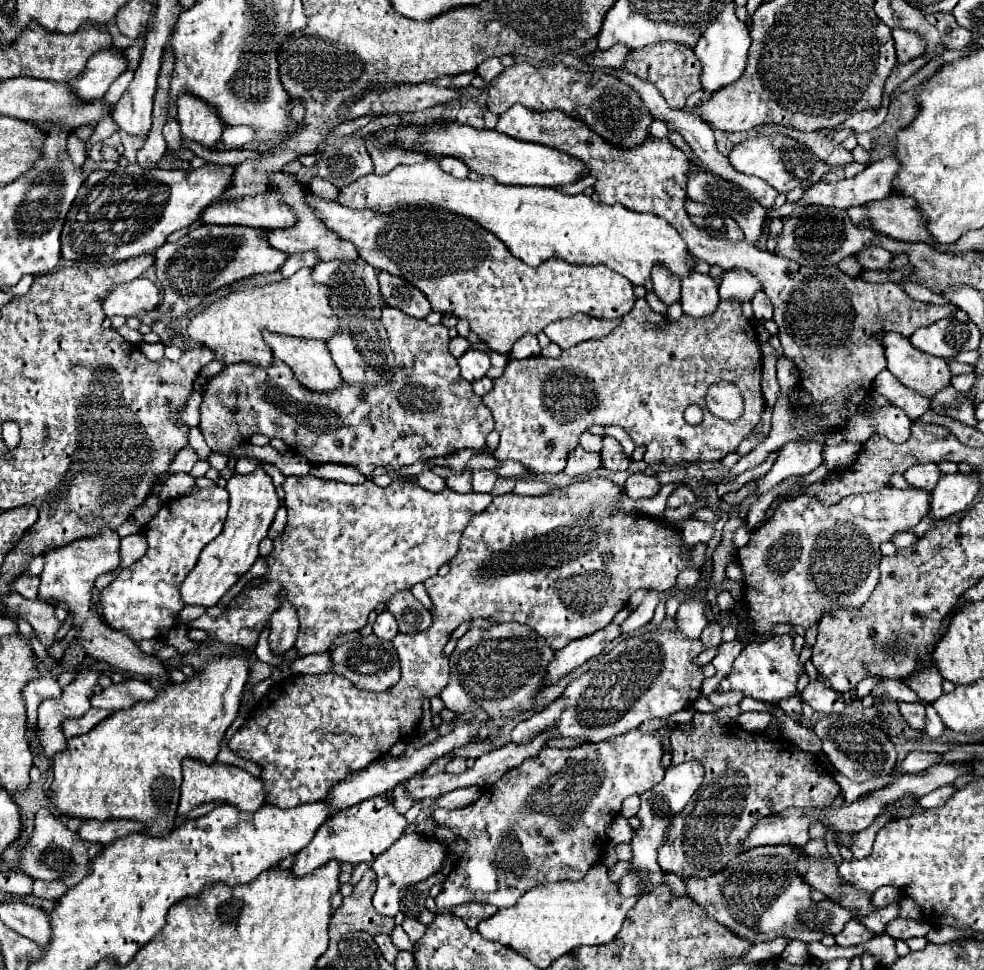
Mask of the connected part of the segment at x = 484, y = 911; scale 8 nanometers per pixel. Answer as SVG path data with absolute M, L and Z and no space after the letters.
M468 902L468 904L460 904L452 910L458 918L462 918L466 922L466 926L472 926L472 930L476 930L478 922L482 922L484 918L490 918L498 912L496 906L492 904L478 904L478 902Z

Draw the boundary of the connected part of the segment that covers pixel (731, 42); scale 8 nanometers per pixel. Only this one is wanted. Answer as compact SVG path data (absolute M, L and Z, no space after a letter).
M734 2L724 4L722 12L712 20L712 24L706 28L706 32L700 36L698 44L694 46L694 52L702 62L702 88L708 94L720 90L726 84L736 82L746 68L750 34L748 34L748 26L742 20L738 20L738 16L734 14L734 8L736 8Z

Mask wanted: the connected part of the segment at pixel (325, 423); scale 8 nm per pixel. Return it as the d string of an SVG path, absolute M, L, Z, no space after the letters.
M384 308L382 310L382 316L384 316L384 326L388 330L388 336L390 336L390 348L394 352L394 358L396 358L397 374L400 372L400 382L397 382L397 374L392 372L392 378L388 382L380 386L364 386L362 384L348 384L348 382L342 382L336 390L332 392L312 392L308 390L306 386L302 386L300 382L296 382L296 376L292 374L292 370L288 366L284 366L284 362L272 362L270 366L256 366L256 364L250 364L250 362L240 362L240 364L230 364L226 366L220 374L216 374L214 378L208 380L208 386L202 394L202 406L200 406L200 430L204 434L204 440L206 444L210 446L212 452L218 452L218 454L226 454L230 452L232 448L244 444L250 440L252 434L260 432L260 434L266 434L268 438L278 438L282 440L288 448L292 448L294 452L298 454L304 454L312 464L326 464L326 462L334 462L334 464L346 464L346 466L354 466L358 472L362 472L364 476L370 476L376 468L384 468L384 470L400 470L402 466L410 466L418 460L430 460L430 458L444 458L444 456L450 456L458 450L464 450L464 448L472 448L472 450L484 450L486 446L486 436L494 430L494 418L492 418L492 412L482 404L482 398L476 396L472 392L472 386L470 382L462 380L460 382L460 370L458 370L458 362L456 358L448 352L448 342L450 342L450 336L448 336L448 328L444 324L436 324L436 326L430 326L426 320L418 320L418 318L412 318L396 308Z

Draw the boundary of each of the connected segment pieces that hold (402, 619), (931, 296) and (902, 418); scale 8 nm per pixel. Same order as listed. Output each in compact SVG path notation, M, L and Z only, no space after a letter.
M400 590L398 594L394 594L388 600L388 612L394 614L400 632L412 634L412 632L420 632L424 628L430 626L432 616L430 610L426 610L422 606L422 602L418 602L410 590Z
M906 282L902 290L904 290L910 298L914 298L914 300L922 300L922 302L936 305L950 304L950 302L945 300L941 295L934 294L932 290L928 290L928 286L918 284L918 282Z
M888 405L880 409L880 414L872 418L876 422L876 434L886 436L892 442L904 442L910 436L910 420L900 408Z

